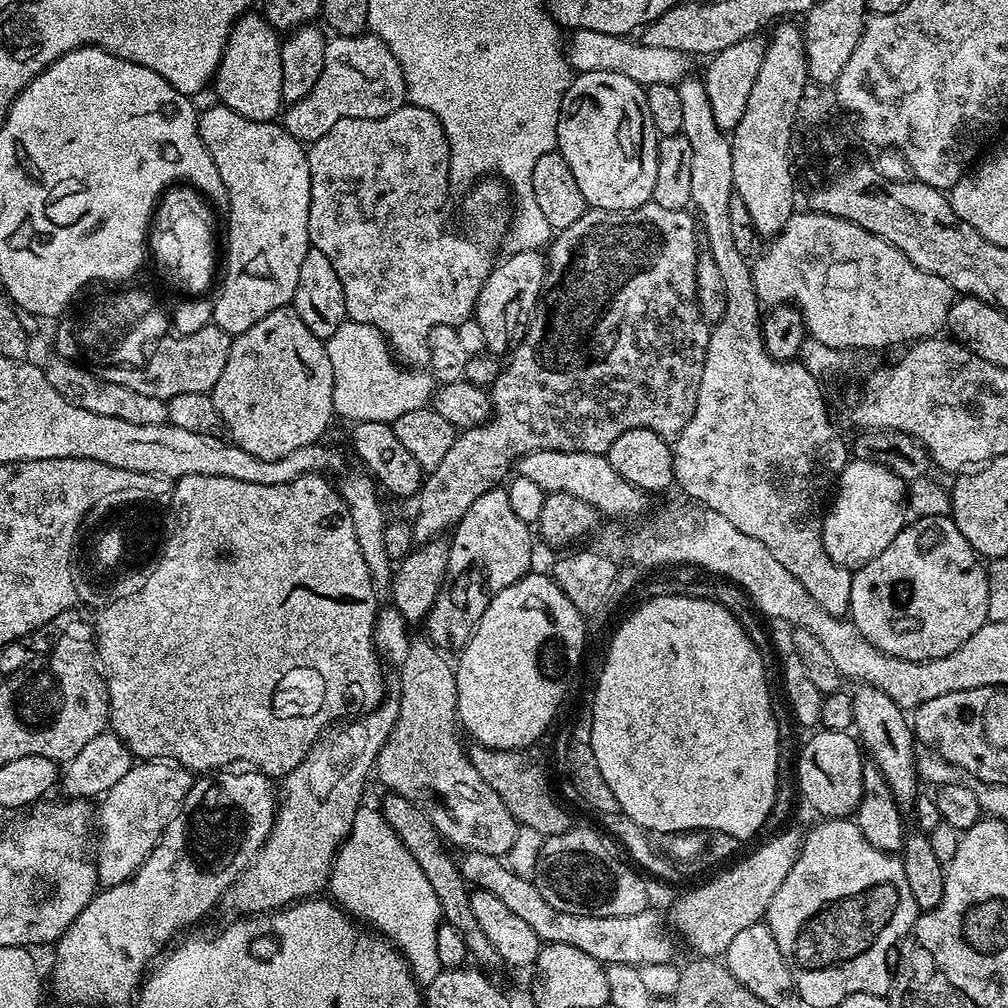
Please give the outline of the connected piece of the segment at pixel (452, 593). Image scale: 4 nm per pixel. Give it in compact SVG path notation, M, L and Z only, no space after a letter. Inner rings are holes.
M503 487L491 488L486 494L474 498L470 510L462 514L451 533L448 550L450 579L438 594L428 615L427 639L441 650L463 649L474 634L482 614L486 614L486 606L490 606L490 602L498 593L506 590L506 586L523 580L533 567L532 536L534 540L533 529L522 522L518 514L514 514Z

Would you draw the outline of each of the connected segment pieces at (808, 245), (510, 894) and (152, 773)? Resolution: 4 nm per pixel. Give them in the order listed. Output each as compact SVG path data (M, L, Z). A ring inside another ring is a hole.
M797 210L792 213L792 217L786 222L786 226L775 236L767 241L768 249L761 254L752 264L752 281L756 298L765 309L775 310L781 306L793 304L800 312L800 317L804 319L804 325L808 327L808 336L822 342L825 346L830 346L845 350L855 350L854 348L888 348L891 344L907 345L909 342L927 340L945 331L950 314L950 306L954 299L954 293L950 285L942 278L938 278L929 272L923 272L902 250L898 250L892 244L888 244L880 236L870 234L862 230L849 220L843 220L837 216L827 216L825 212L814 212L811 210Z
M464 852L459 865L465 884L482 892L498 894L504 905L513 914L518 914L518 918L524 919L544 944L574 946L574 950L582 950L582 954L590 954L590 958L605 966L673 963L672 955L676 952L677 941L666 925L665 917L663 920L655 912L655 907L649 906L638 914L625 916L566 914L566 910L557 910L554 906L550 906L550 902L542 898L536 883L514 874L501 857L481 852Z
M146 760L133 763L130 770L126 770L123 778L110 790L104 793L98 804L98 847L96 854L96 874L99 883L104 886L126 882L144 864L144 859L155 849L166 825L174 818L180 809L180 803L188 797L192 788L193 773L183 768L181 764L167 760Z

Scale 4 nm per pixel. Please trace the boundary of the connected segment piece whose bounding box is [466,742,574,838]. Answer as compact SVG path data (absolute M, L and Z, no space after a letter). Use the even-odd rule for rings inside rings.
M472 742L466 748L469 762L478 770L482 782L506 802L506 810L515 818L517 825L538 830L544 837L557 836L573 827L574 820L568 817L568 812L556 801L552 793L552 780L548 777L548 764L544 756L532 748L515 748L507 752L497 748L484 748Z

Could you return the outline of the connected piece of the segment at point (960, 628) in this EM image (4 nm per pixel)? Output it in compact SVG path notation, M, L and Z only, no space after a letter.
M951 515L938 517L917 516L911 522L906 523L886 550L852 572L848 610L851 622L854 626L858 626L862 638L866 638L866 642L870 642L878 650L903 660L937 660L946 654L954 654L954 650L958 650L958 646L962 646L962 642L966 642L966 638L970 638L970 634L975 634L983 624L988 623L988 568L985 561L976 555L971 542L966 538L962 538L962 530L958 530L958 526L953 522Z

